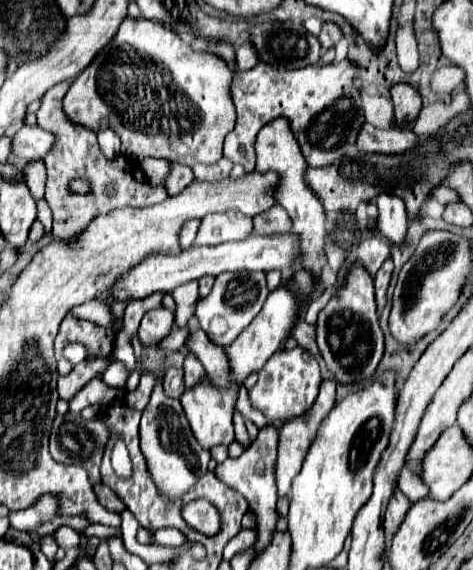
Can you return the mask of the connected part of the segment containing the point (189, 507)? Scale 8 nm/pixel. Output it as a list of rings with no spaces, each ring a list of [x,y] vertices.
[[[202,498],[188,502],[182,508],[182,518],[188,522],[190,528],[210,536],[220,529],[219,513],[215,506]]]

